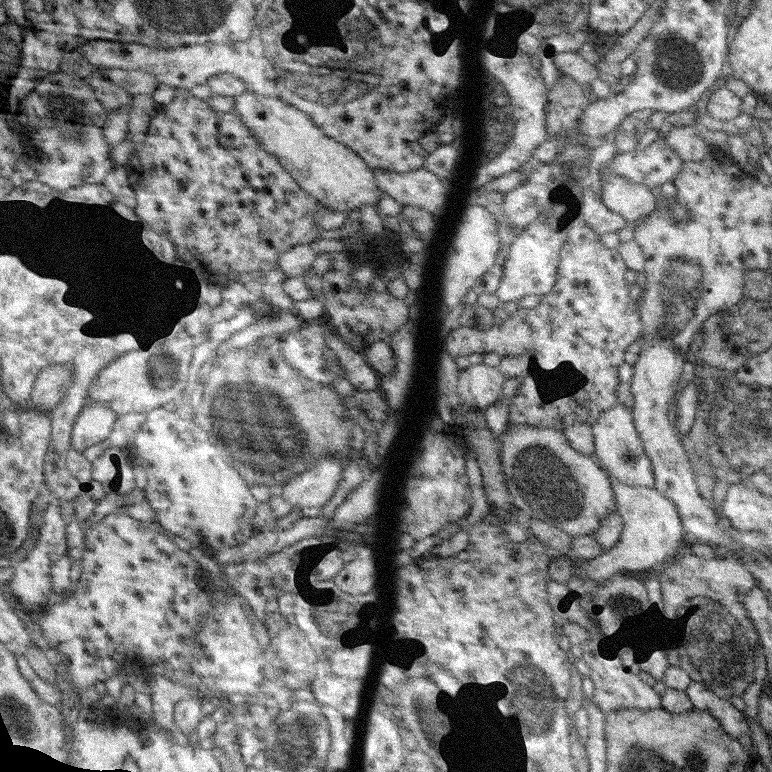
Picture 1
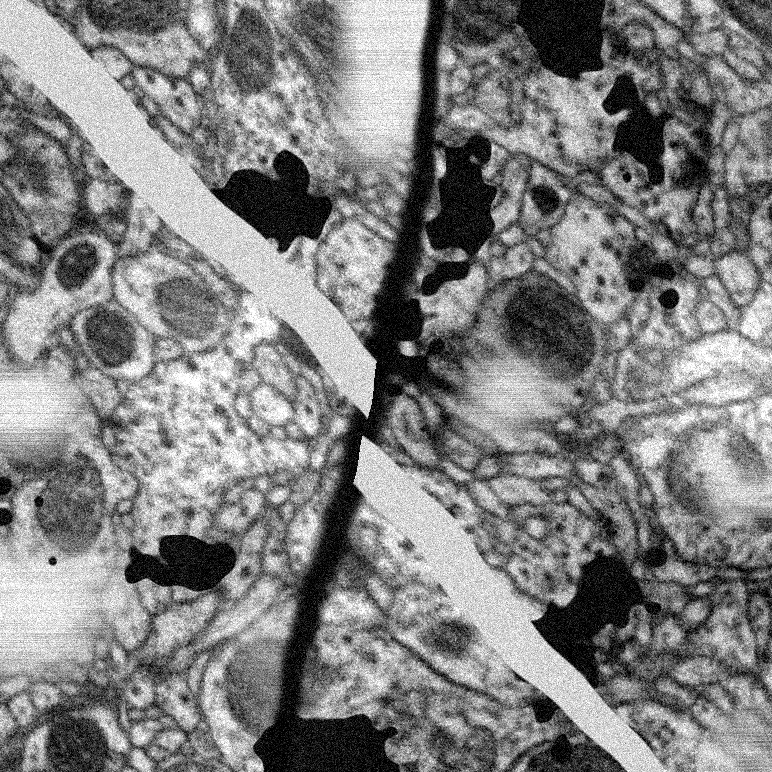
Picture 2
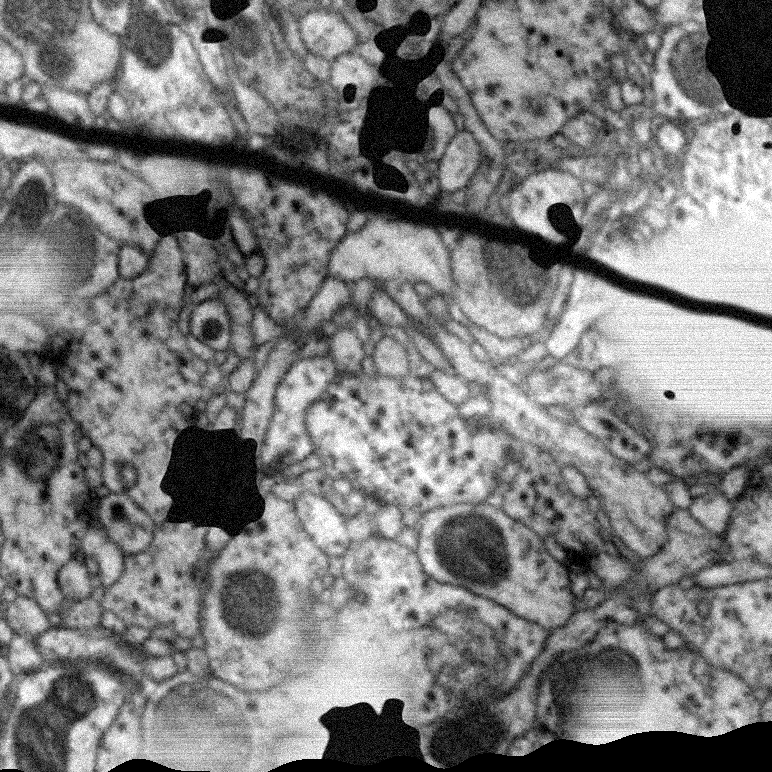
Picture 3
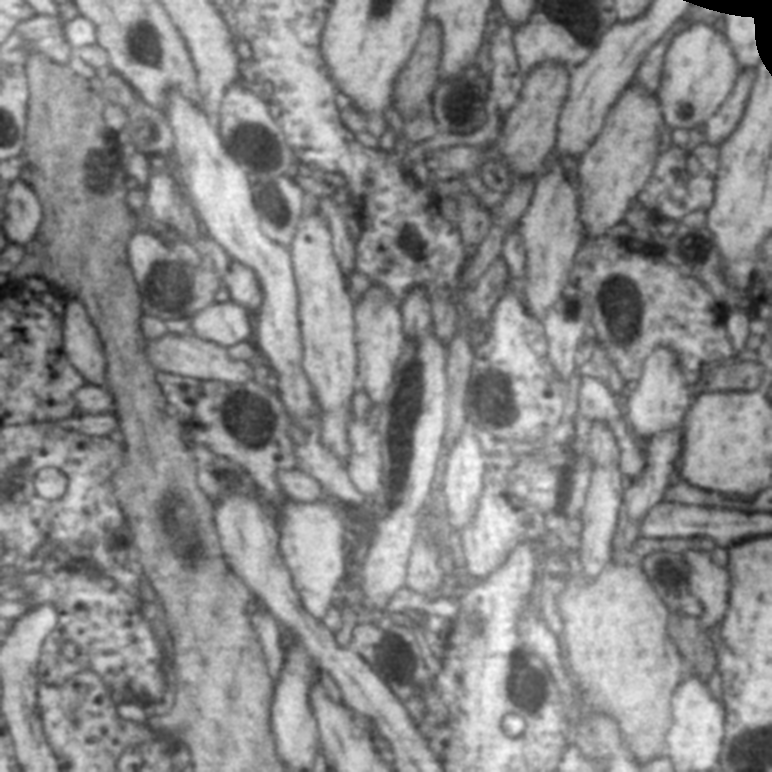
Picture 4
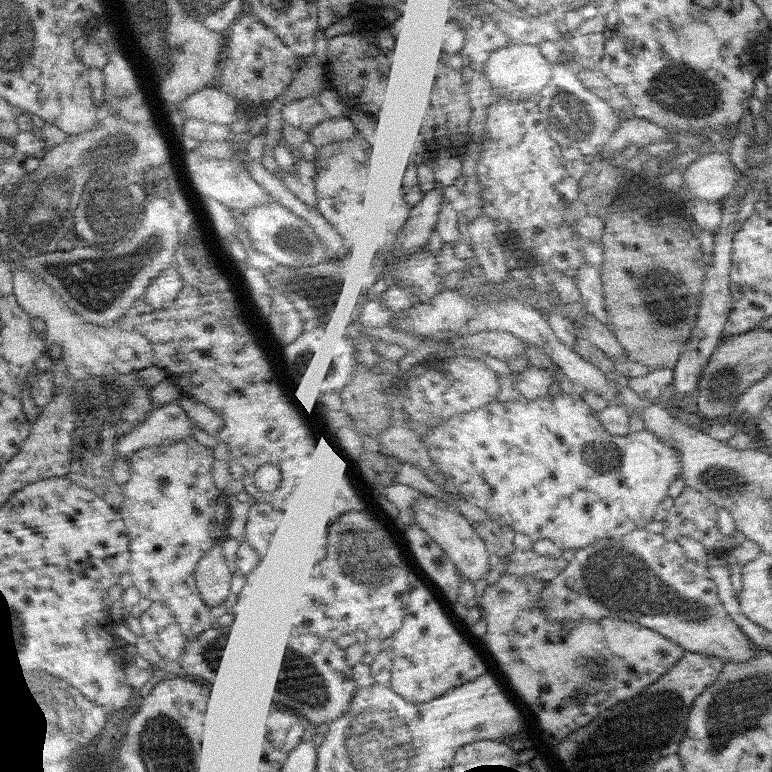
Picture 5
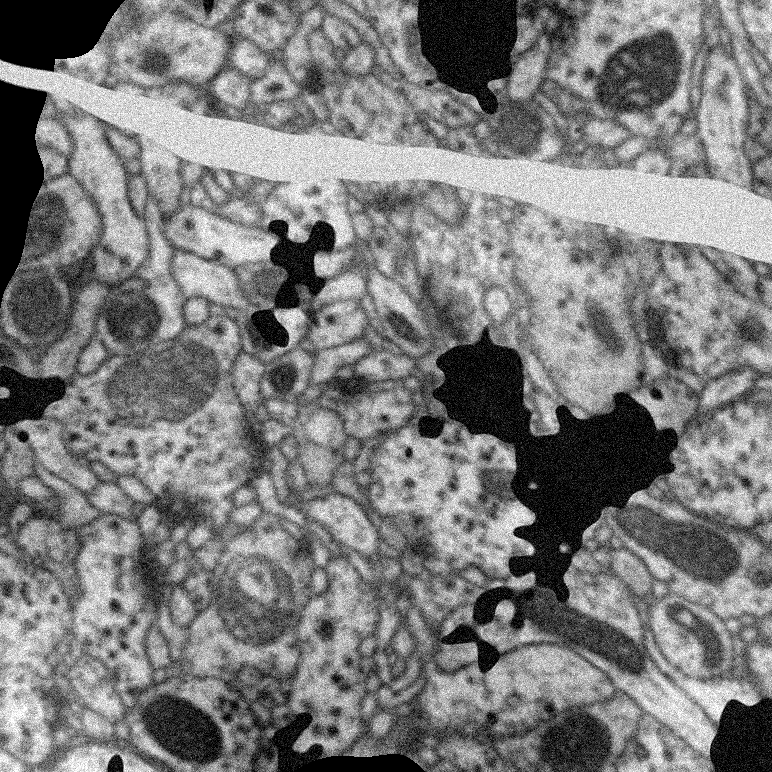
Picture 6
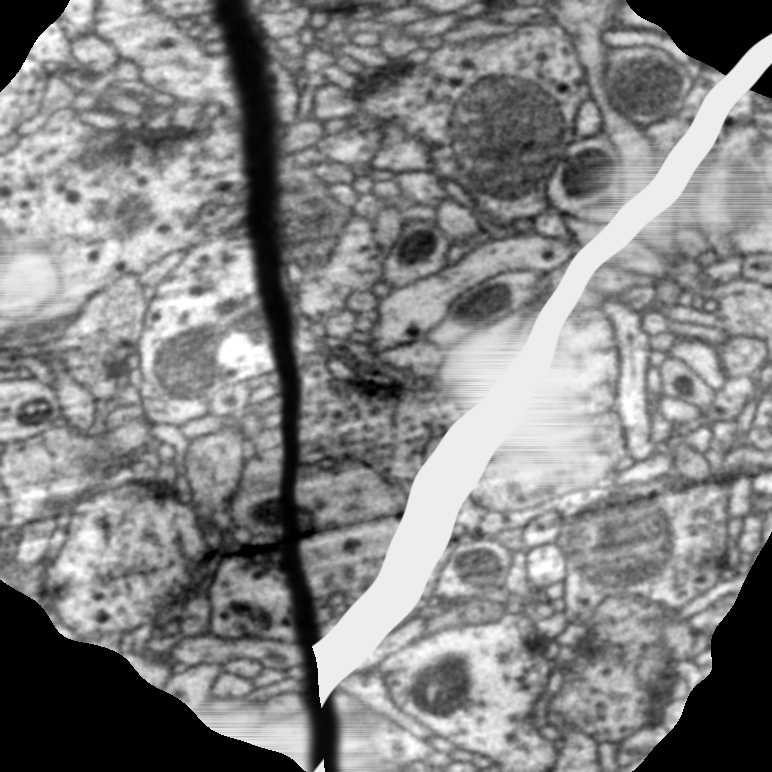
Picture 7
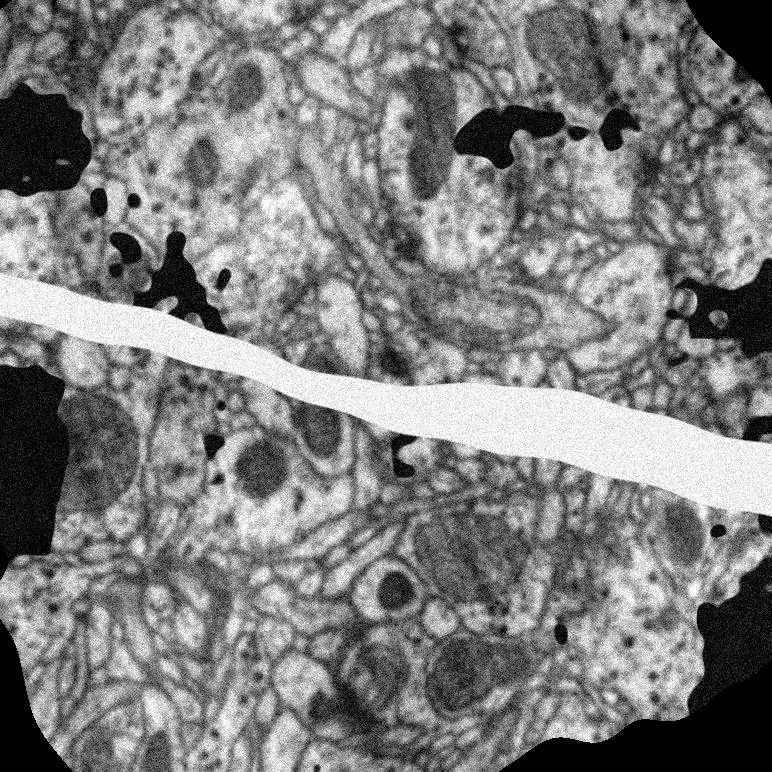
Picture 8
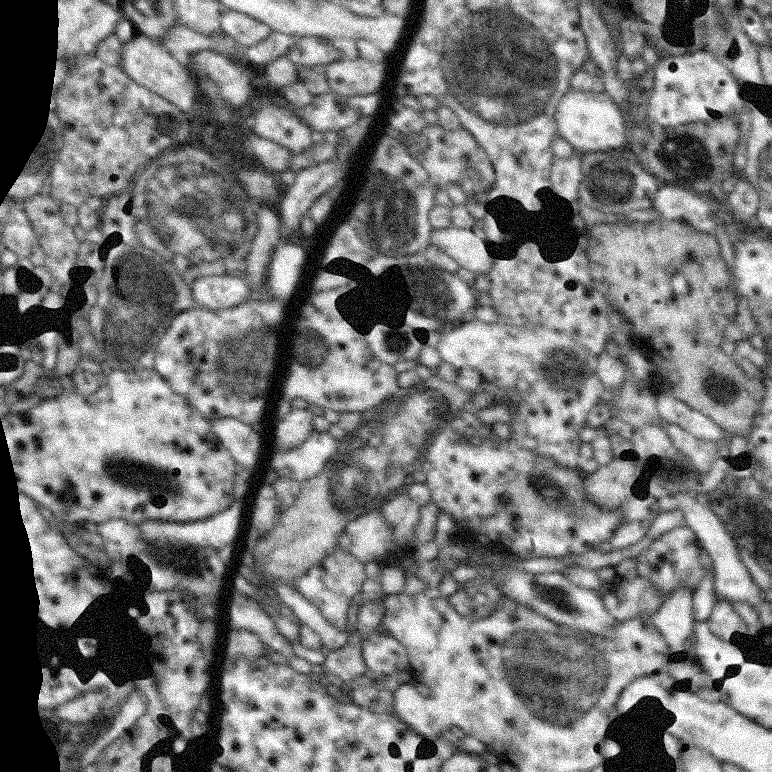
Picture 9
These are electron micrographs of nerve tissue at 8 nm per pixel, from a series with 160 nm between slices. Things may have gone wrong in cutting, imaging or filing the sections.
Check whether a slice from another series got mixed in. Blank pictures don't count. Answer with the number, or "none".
4

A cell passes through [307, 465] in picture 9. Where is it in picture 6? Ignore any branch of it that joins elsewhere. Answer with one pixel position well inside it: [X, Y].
[161, 410]

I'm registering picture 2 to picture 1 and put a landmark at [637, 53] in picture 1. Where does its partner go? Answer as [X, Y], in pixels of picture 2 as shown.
[111, 745]

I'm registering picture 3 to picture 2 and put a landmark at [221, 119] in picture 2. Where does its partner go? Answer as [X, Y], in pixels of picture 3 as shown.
[116, 115]

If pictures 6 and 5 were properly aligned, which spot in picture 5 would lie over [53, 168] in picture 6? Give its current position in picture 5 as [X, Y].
[130, 102]

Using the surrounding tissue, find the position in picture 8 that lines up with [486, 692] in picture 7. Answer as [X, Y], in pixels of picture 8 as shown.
[7, 239]

